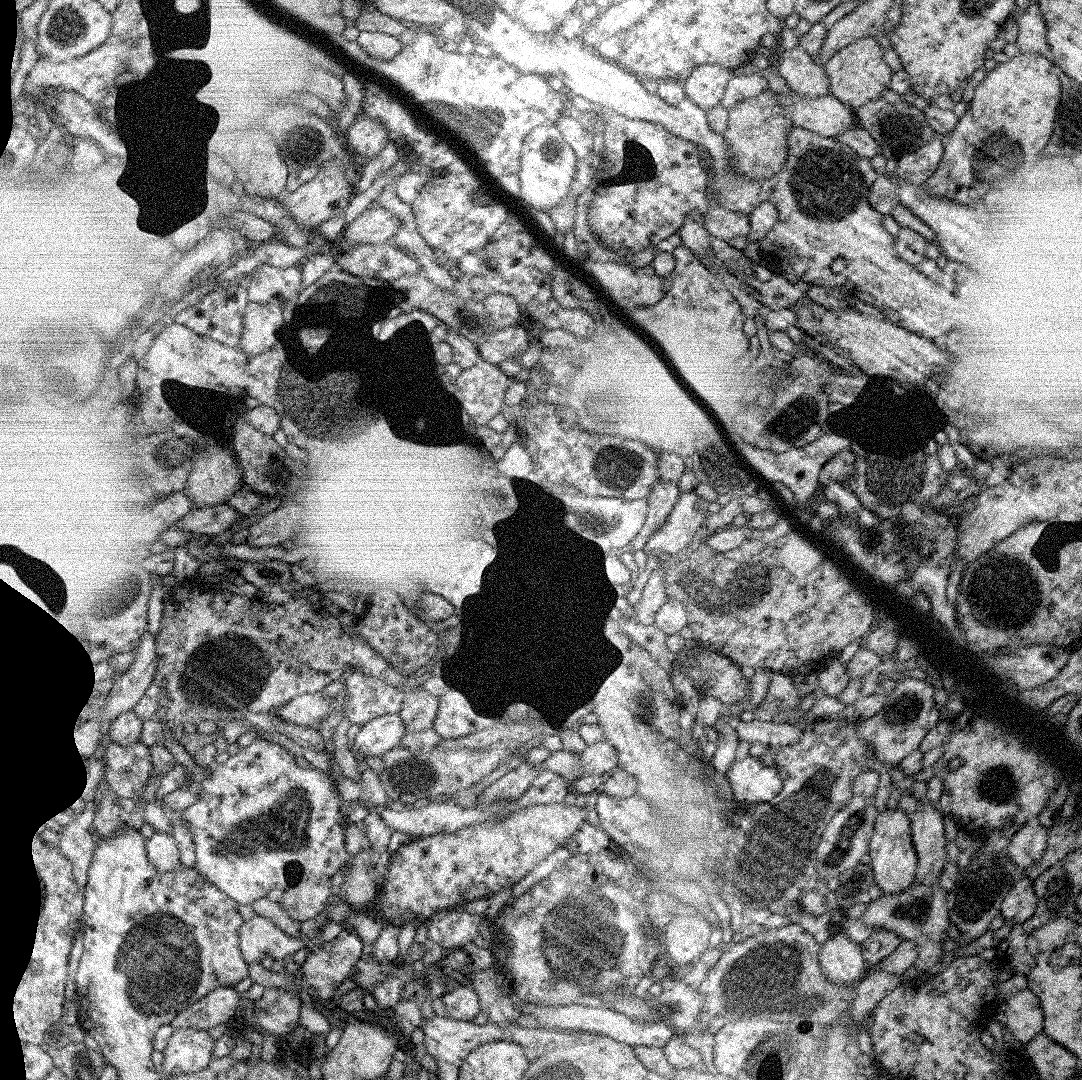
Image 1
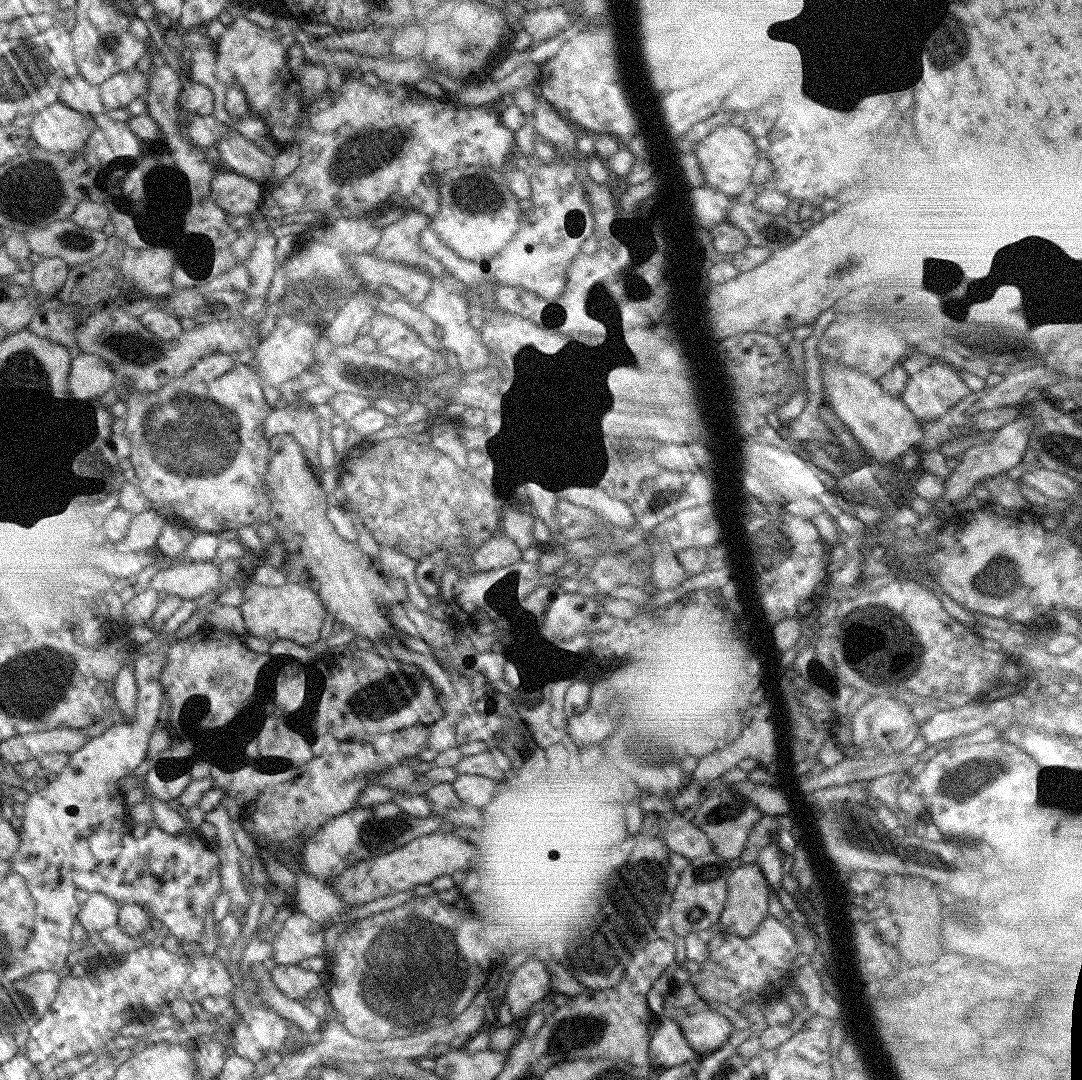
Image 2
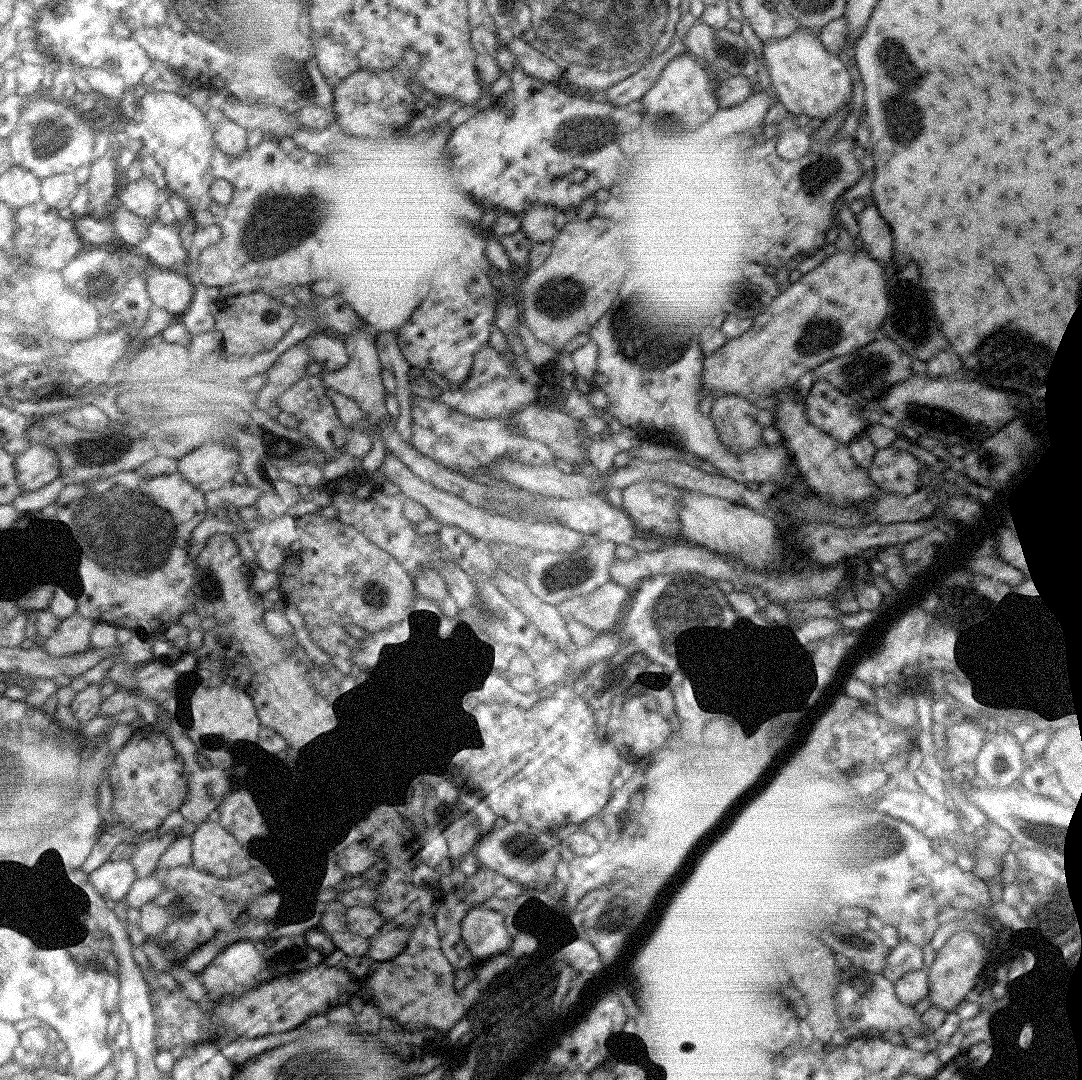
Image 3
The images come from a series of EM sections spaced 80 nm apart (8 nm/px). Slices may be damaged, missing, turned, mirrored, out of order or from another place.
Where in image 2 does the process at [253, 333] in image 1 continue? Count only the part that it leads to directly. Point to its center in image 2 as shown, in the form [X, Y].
[89, 378]

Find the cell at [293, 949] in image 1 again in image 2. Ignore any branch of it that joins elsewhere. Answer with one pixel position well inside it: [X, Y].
[101, 911]

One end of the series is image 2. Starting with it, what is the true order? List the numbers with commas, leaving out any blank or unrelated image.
2, 3, 1

